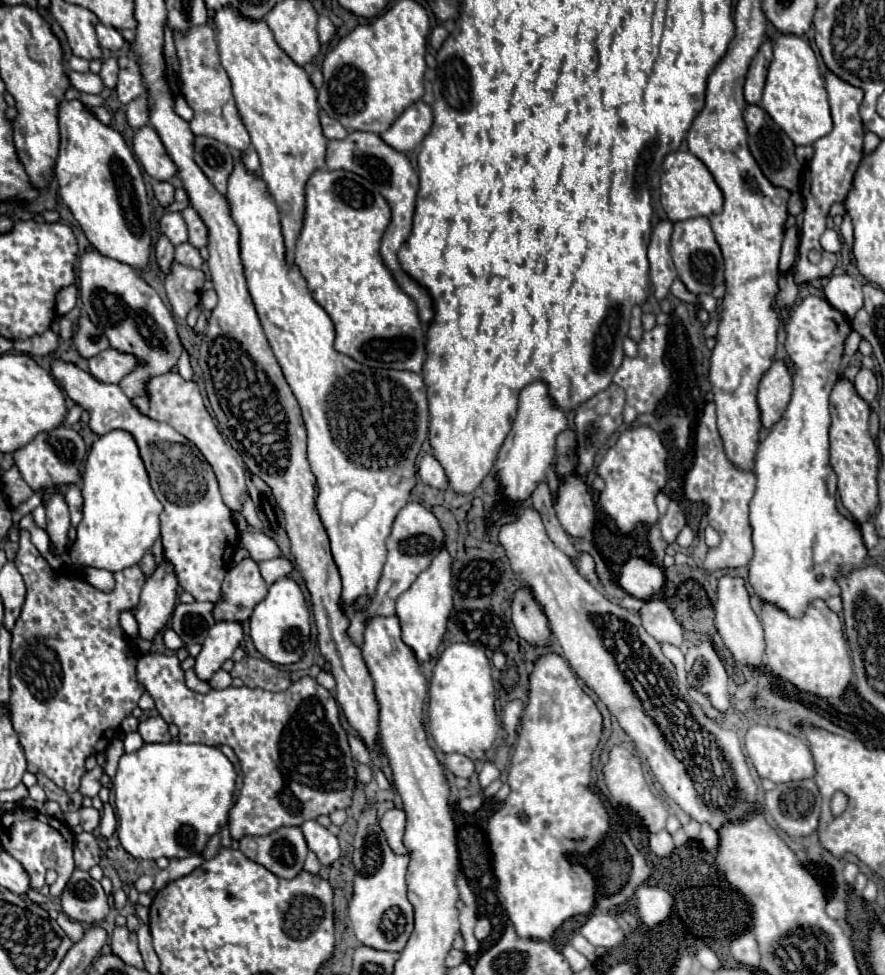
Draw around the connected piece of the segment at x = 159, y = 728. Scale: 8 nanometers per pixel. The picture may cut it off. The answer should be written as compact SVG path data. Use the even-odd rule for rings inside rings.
M160 715L148 717L146 721L142 721L138 725L138 733L142 735L142 739L146 743L168 743L172 739L172 735L168 731L168 723Z

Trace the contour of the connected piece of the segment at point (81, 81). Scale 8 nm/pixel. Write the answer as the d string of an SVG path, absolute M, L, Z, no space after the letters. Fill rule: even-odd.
M68 69L66 75L68 75L68 81L70 81L70 87L74 87L82 93L96 93L98 95L102 91L102 81L94 73L76 73L76 71Z

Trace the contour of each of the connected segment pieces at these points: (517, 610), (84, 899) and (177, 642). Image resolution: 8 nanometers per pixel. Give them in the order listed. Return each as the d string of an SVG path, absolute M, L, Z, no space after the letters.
M526 589L516 591L512 603L512 623L518 635L528 643L534 645L550 643L550 627L546 623L546 615L542 615L542 609L538 607L538 603L534 603L534 597Z
M74 871L60 895L62 911L80 923L100 925L108 915L108 897L98 881L84 871Z
M171 628L163 632L163 640L167 648L171 650L178 650L184 647L184 642L180 639L180 636Z

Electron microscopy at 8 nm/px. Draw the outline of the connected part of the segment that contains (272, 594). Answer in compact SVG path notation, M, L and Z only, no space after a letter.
M282 577L270 585L266 599L254 607L250 617L250 637L258 653L276 665L292 665L302 659L310 645L310 613L300 587L290 577Z

